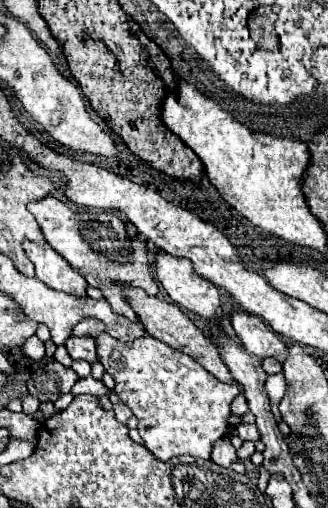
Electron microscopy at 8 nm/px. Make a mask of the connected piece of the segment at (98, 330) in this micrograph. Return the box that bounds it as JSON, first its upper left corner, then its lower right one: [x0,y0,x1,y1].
[72,320,104,338]

